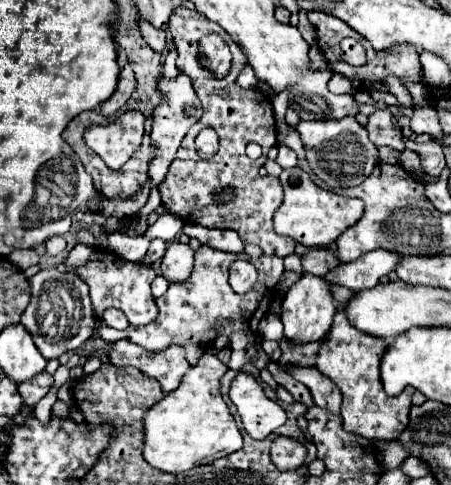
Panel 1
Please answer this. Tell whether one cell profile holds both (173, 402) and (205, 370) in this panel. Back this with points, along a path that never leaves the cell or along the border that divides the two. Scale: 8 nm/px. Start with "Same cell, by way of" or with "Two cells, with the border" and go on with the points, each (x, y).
Same cell, by way of (175, 403), (194, 377)

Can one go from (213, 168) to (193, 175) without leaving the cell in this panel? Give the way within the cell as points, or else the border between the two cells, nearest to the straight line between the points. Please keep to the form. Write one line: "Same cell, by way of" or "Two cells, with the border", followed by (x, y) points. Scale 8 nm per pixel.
Same cell, by way of (204, 176)

